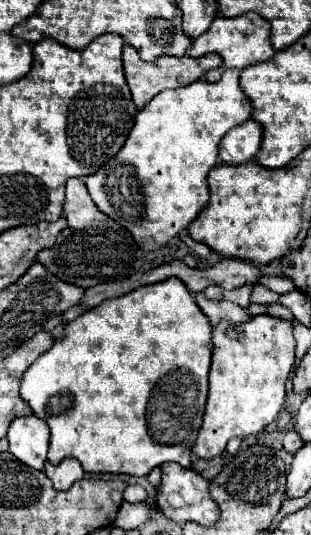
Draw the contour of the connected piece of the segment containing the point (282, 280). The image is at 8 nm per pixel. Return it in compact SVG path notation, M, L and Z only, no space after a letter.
M263 275L259 285L267 287L267 289L271 289L275 293L287 293L287 291L293 291L295 289L295 285L287 277L283 277L283 275L281 277L267 277L267 275Z

